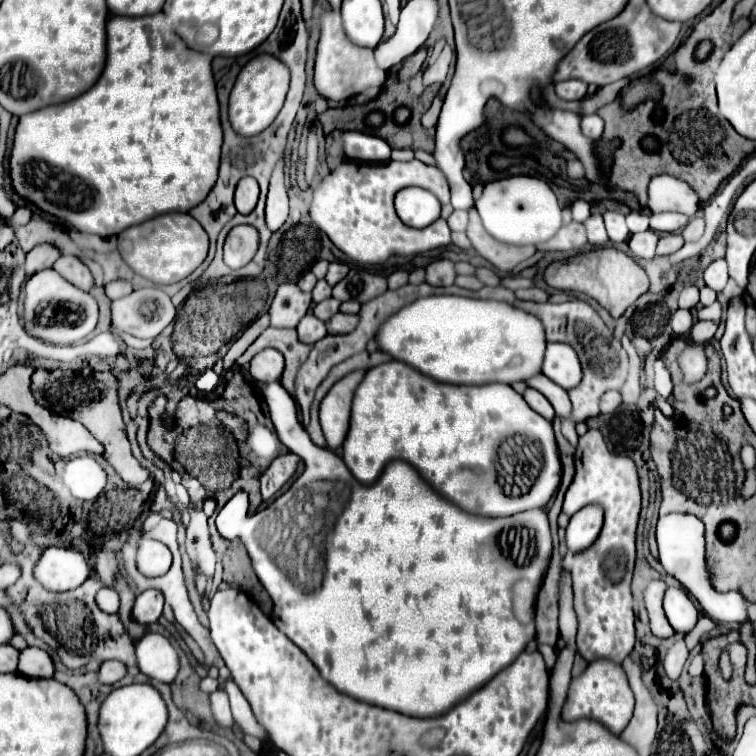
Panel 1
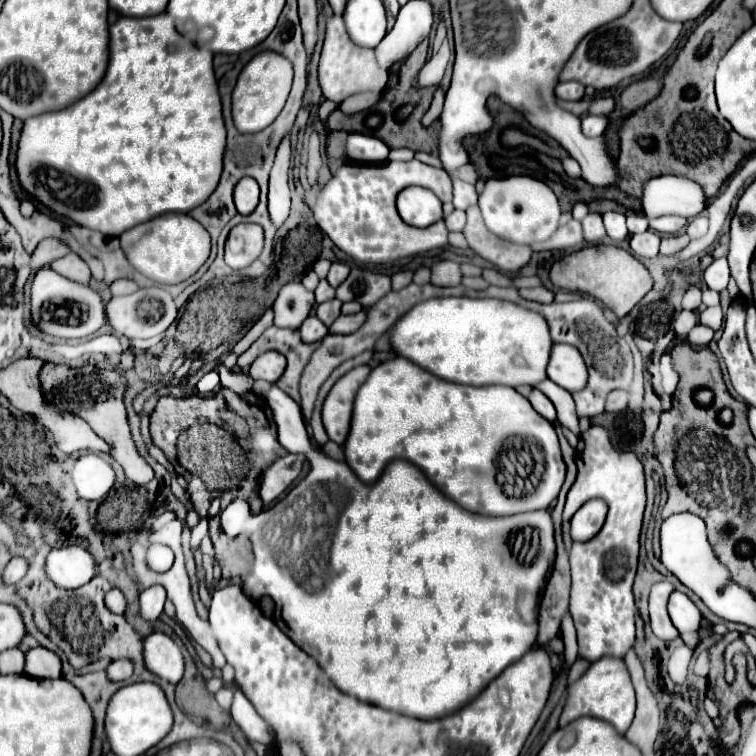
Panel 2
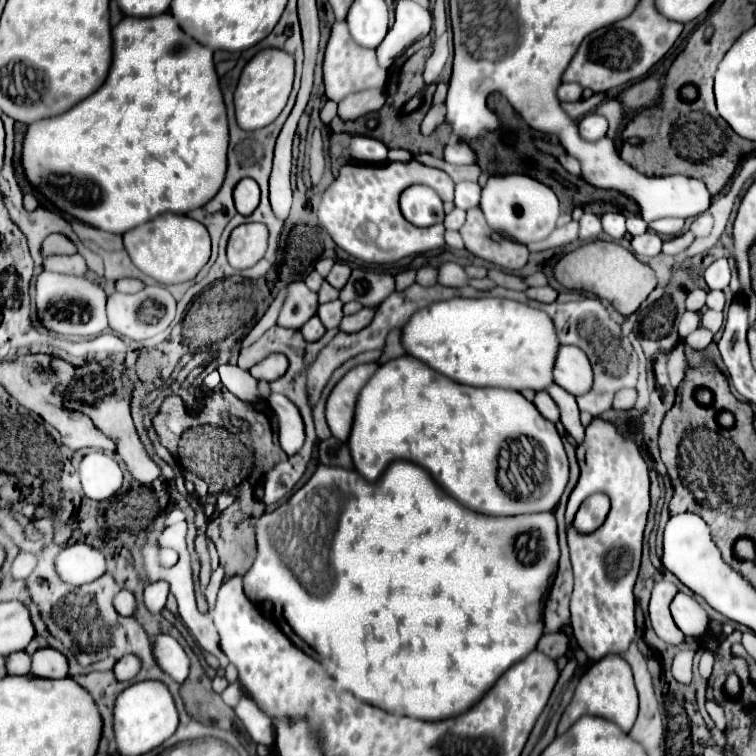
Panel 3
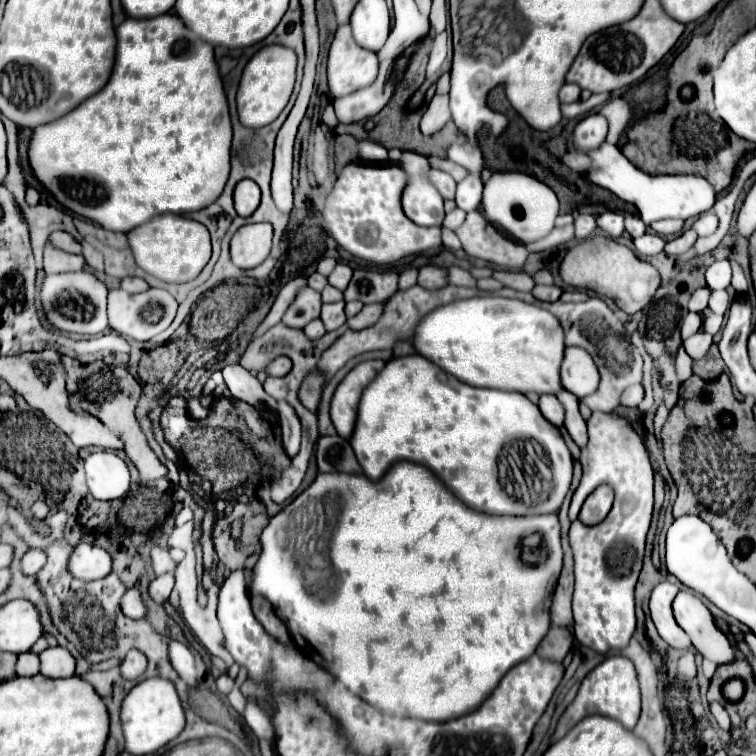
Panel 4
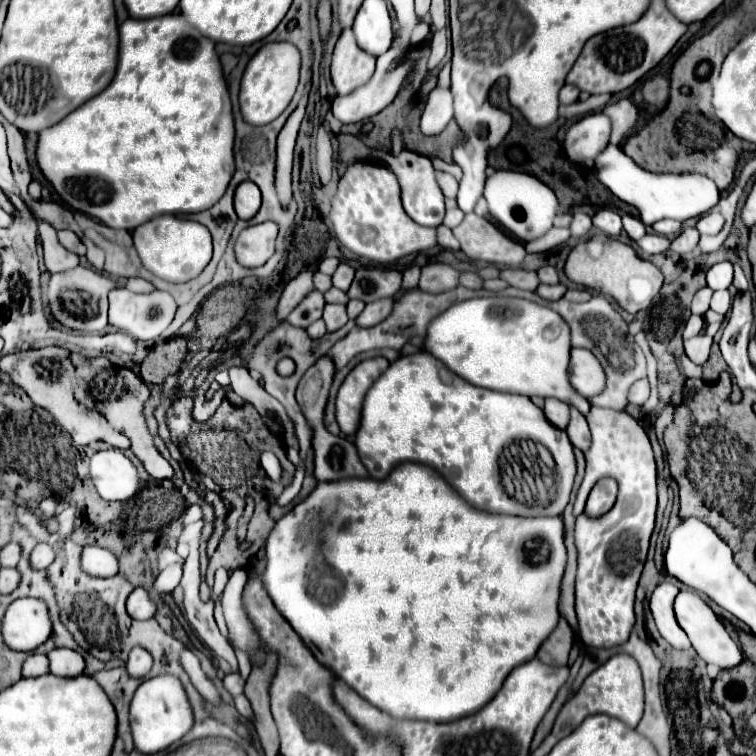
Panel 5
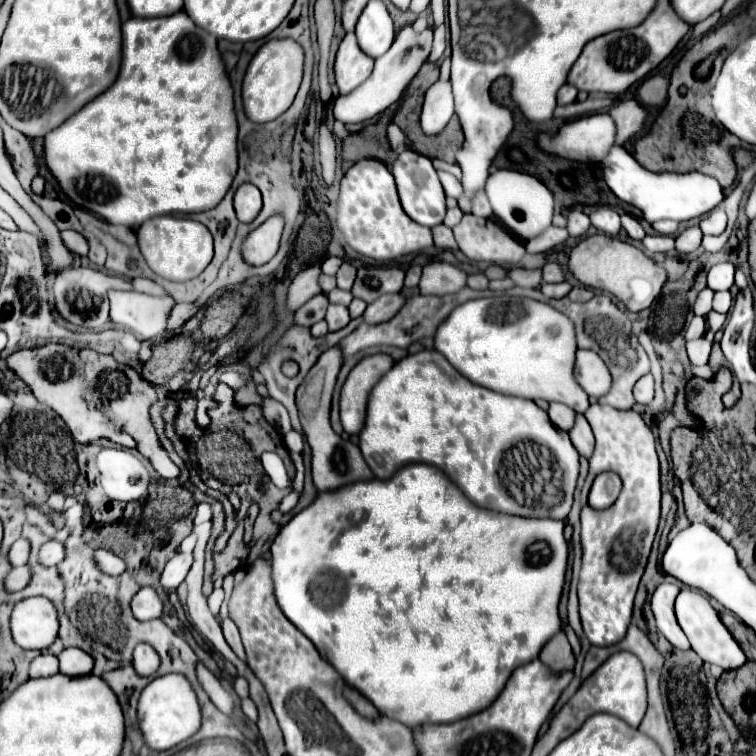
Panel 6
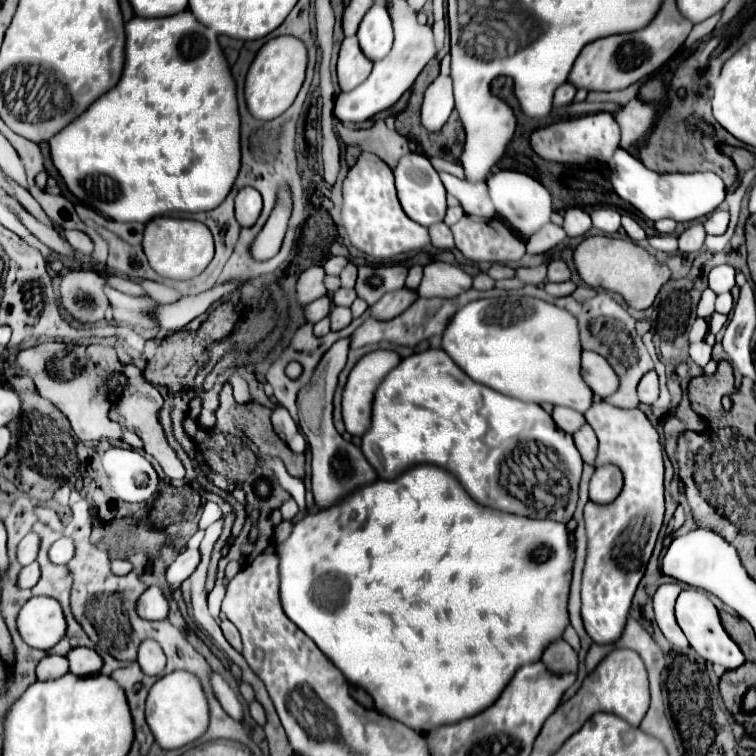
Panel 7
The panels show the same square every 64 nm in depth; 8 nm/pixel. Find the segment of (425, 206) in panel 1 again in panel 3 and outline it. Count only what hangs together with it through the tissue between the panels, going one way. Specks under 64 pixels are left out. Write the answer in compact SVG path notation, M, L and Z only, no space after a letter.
M414 184L400 196L400 210L414 226L434 226L444 220L442 200L430 186Z

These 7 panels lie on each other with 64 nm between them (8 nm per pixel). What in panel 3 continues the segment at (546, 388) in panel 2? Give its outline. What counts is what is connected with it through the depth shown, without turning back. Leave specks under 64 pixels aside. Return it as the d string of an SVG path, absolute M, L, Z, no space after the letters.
M552 384L552 388L548 388L548 394L556 400L558 408L560 408L560 422L564 424L566 432L578 442L582 444L584 440L584 426L580 424L580 412L578 412L578 404L576 404L576 398L566 392L564 388Z

